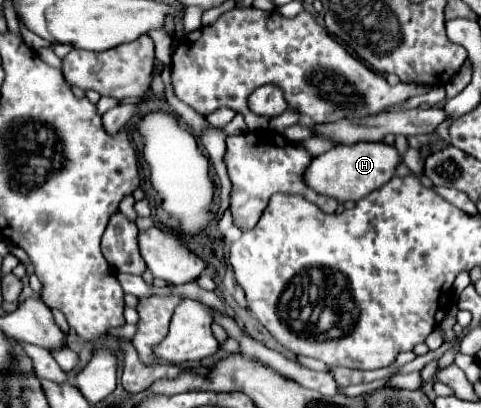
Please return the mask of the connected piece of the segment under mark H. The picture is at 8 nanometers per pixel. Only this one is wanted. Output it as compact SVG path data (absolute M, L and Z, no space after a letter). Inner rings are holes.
M357 142L351 146L337 146L313 158L311 166L305 170L305 182L313 190L331 196L337 202L345 202L345 200L357 202L369 192L385 186L395 176L395 170L401 164L401 160L403 158L397 152L397 148L383 142Z

